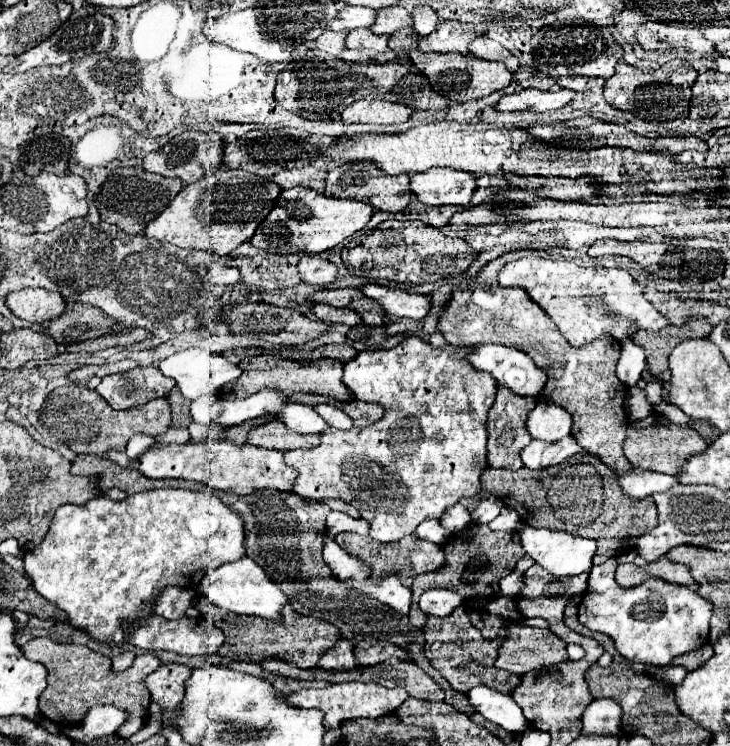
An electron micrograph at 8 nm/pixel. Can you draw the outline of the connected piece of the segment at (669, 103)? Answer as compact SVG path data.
M672 60L652 72L642 72L630 64L618 64L614 76L604 84L604 98L612 108L628 110L636 118L668 126L668 136L676 136L676 132L684 130L682 122L690 114L690 88L696 76L696 70L684 60Z

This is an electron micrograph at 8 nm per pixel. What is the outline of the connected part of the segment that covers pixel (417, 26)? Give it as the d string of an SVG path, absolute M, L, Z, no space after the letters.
M418 6L412 10L412 28L418 36L428 36L438 26L438 16L428 6Z

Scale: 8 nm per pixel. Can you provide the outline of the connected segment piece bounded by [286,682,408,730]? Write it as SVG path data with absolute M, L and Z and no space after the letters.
M340 682L330 684L326 688L310 688L310 690L298 690L292 696L286 698L288 706L294 708L316 708L324 712L324 730L340 728L340 724L354 720L354 718L378 718L392 714L404 700L408 698L408 692L404 688L386 688L380 684L364 684L364 682Z

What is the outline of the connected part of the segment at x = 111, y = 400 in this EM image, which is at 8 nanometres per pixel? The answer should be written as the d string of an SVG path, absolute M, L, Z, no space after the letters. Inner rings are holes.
M144 366L122 374L104 376L96 392L114 408L128 410L150 400L164 398L174 388L174 380L166 378L158 368Z

